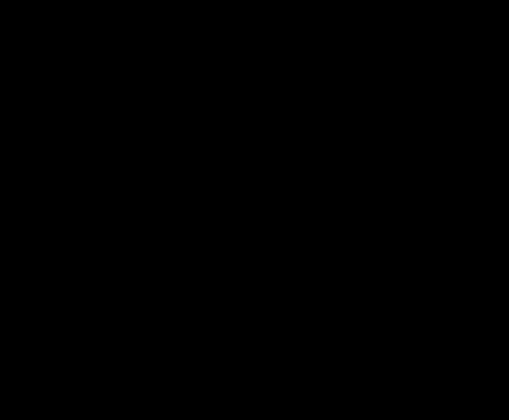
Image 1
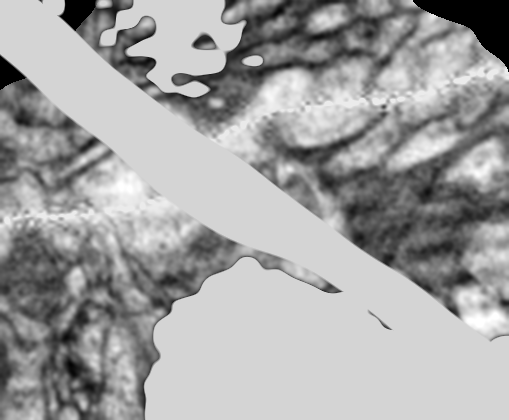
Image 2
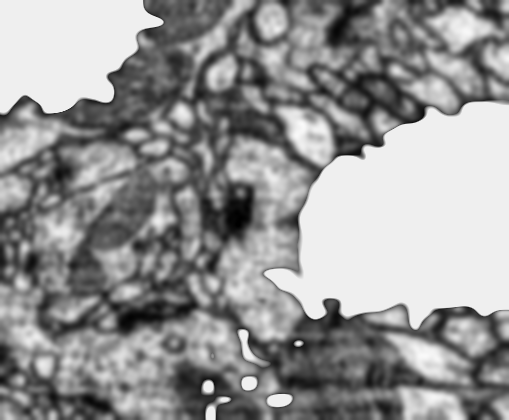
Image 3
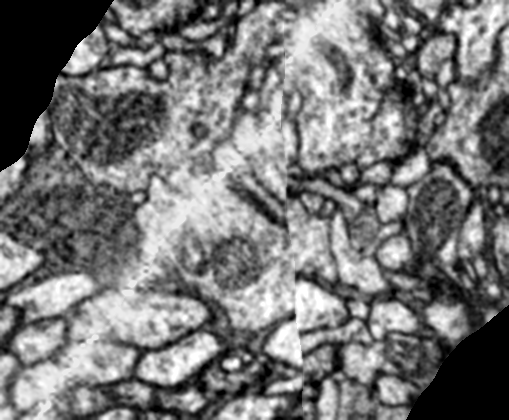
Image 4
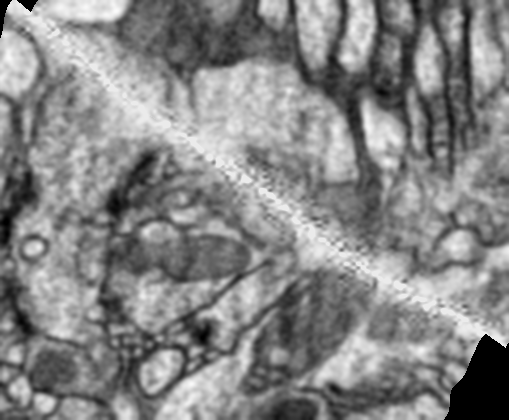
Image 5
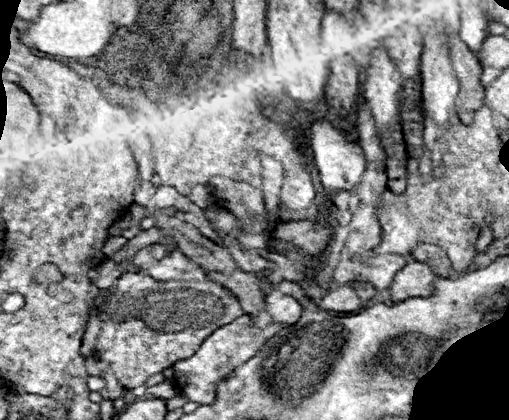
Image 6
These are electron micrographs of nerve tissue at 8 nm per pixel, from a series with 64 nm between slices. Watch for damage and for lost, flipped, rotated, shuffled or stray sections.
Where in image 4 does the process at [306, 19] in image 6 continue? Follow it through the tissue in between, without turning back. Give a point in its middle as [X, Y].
[155, 318]

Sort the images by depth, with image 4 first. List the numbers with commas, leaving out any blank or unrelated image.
4, 2, 3, 5, 6

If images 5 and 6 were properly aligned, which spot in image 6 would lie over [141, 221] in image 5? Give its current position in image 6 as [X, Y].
[119, 274]

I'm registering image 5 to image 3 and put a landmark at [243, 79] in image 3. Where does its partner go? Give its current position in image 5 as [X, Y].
[399, 241]

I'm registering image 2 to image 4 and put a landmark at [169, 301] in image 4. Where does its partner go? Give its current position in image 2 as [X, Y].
[309, 142]

